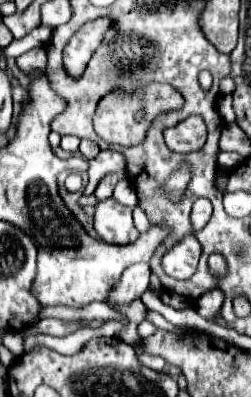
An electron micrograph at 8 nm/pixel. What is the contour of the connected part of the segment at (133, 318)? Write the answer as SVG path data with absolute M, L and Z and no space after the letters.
M132 301L130 305L122 305L122 309L118 309L118 305L114 307L120 315L124 315L130 323L142 323L144 321L144 315L146 315L146 307L142 301Z

